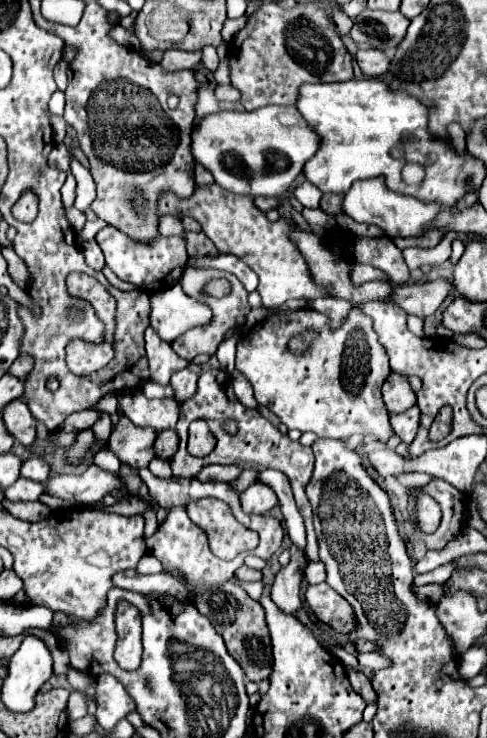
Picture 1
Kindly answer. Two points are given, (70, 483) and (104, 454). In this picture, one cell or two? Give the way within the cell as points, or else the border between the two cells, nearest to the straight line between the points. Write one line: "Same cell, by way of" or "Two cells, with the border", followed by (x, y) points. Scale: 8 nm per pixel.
Two cells, with the border (90, 462), (99, 466), (99, 468), (101, 468), (102, 470), (105, 470), (106, 472), (109, 472), (110, 474), (119, 477)

